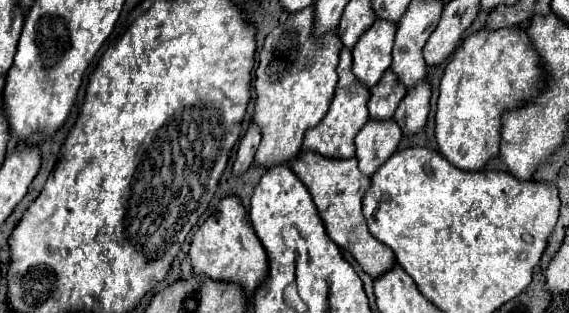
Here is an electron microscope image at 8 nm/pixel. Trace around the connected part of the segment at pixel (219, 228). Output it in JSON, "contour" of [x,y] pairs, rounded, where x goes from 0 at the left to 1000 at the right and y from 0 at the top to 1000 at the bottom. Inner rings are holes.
{"contour":[[[395,626],[385,658],[381,677],[371,684],[339,748],[336,767],[336,843],[339,863],[346,875],[364,875],[374,895],[395,895],[395,901],[417,901],[431,914],[431,939],[445,939],[448,920],[466,895],[469,882],[469,812],[452,760],[452,748],[445,741],[438,703],[434,703],[434,677],[424,652],[424,639],[417,626]]]}

